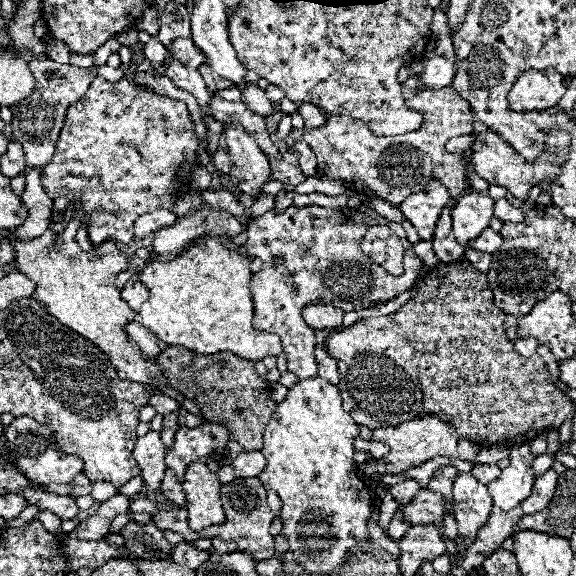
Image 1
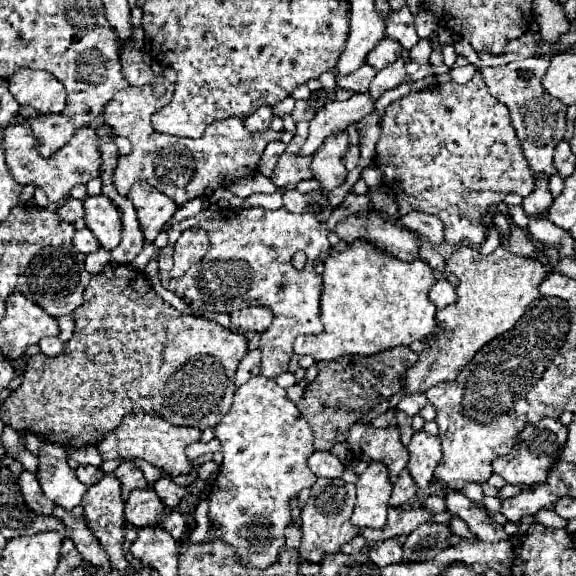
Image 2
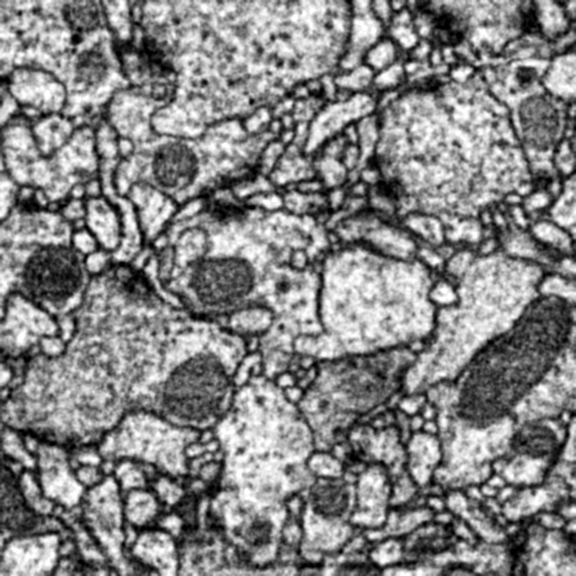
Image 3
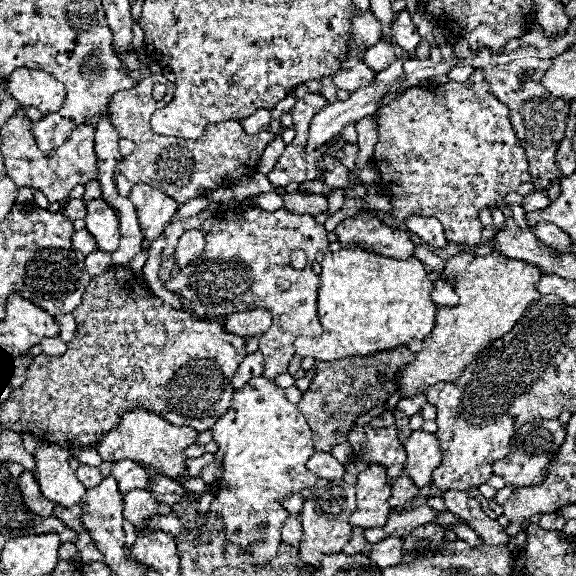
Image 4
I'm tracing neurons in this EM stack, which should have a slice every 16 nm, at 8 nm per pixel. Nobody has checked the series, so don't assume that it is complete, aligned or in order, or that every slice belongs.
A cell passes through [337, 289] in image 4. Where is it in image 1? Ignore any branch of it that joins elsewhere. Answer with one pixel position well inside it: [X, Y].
[201, 300]

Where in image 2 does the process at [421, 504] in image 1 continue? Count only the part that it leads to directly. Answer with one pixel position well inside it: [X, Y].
[143, 508]

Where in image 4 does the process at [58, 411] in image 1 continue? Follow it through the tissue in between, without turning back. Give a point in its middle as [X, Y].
[558, 358]

